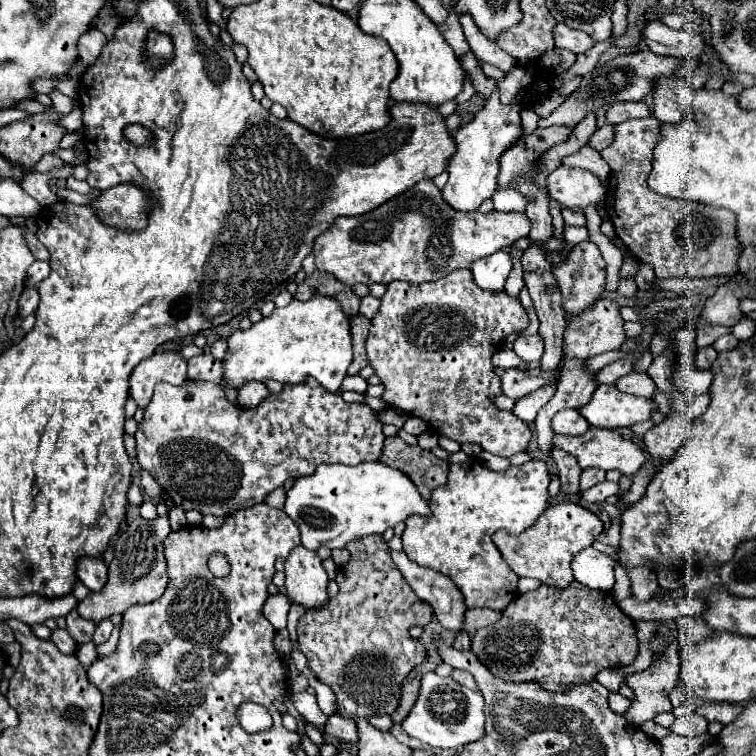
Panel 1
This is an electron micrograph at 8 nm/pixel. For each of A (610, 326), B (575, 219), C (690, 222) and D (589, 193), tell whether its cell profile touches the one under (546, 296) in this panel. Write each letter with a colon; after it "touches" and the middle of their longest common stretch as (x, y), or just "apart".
A: touches (562, 338)
B: apart
C: apart
D: apart

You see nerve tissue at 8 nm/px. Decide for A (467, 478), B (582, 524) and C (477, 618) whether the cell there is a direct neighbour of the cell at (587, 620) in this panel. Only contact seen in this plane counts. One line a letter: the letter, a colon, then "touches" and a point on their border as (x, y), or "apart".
A: touches (511, 601)
B: touches (555, 586)
C: touches (488, 625)

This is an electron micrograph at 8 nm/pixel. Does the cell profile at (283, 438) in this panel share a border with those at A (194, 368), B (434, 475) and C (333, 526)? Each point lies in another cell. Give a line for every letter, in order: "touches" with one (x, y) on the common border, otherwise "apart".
A: touches (204, 380)
B: touches (382, 449)
C: touches (334, 463)

